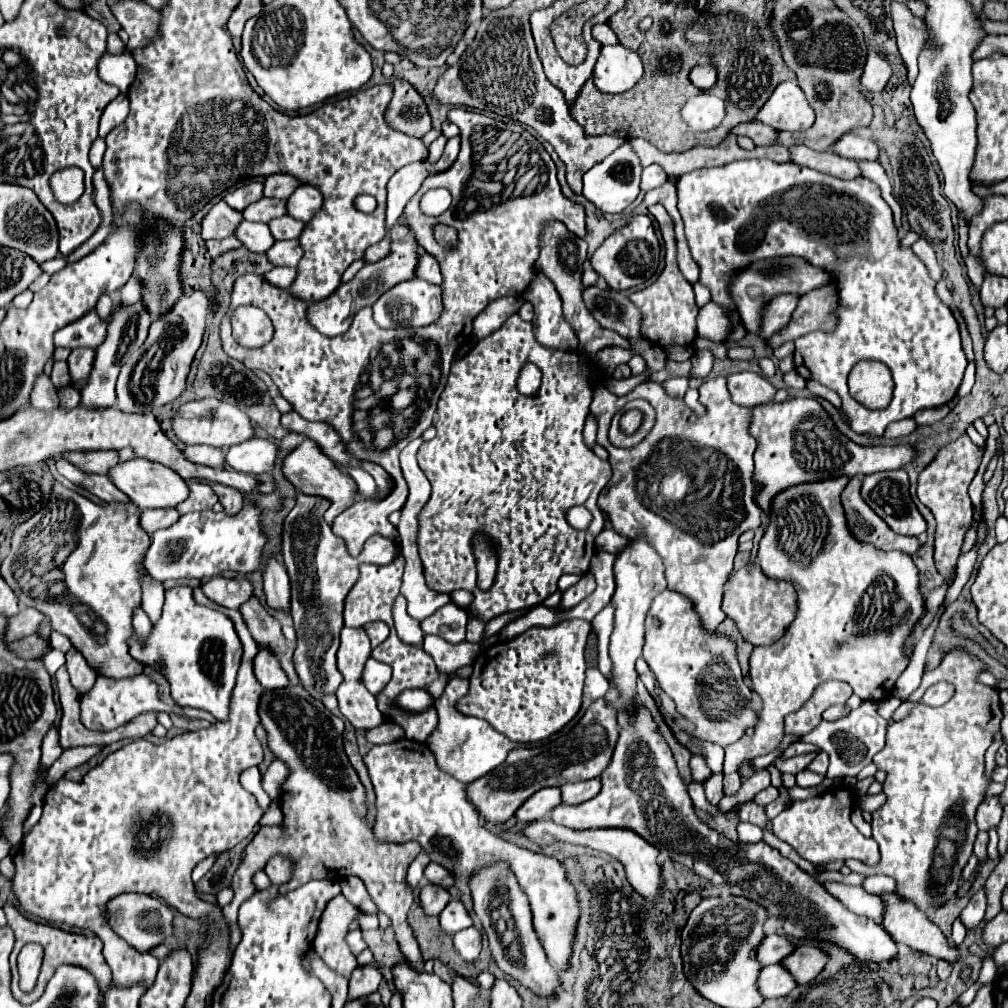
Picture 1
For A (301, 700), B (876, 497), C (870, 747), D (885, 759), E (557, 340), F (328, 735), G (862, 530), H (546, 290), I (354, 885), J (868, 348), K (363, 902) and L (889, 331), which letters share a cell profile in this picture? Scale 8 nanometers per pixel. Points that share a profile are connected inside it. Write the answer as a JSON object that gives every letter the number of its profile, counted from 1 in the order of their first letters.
{"A":1,"B":2,"C":3,"D":4,"E":5,"F":1,"G":6,"H":5,"I":7,"J":8,"K":7,"L":8}

